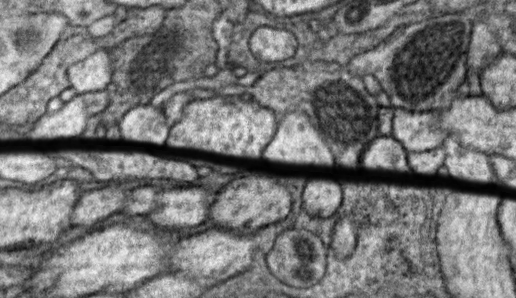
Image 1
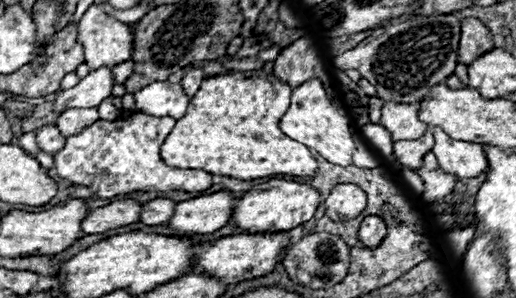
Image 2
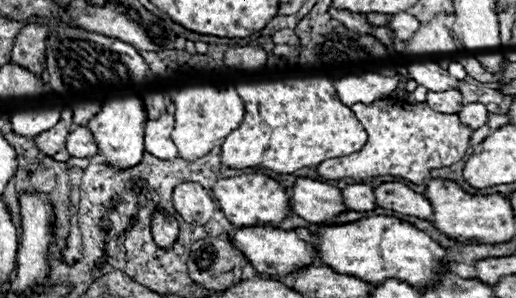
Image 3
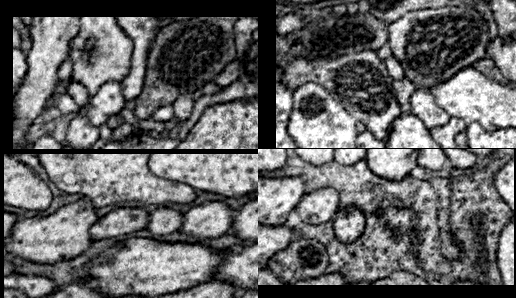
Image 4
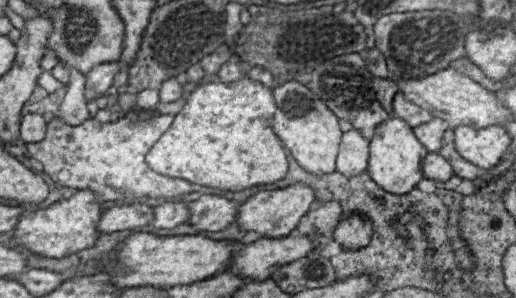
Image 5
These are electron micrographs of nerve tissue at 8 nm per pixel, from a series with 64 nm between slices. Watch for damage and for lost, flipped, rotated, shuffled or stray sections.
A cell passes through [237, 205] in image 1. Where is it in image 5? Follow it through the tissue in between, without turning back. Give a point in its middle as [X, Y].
[277, 213]

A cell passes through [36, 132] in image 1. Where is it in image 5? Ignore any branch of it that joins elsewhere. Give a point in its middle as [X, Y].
[100, 80]

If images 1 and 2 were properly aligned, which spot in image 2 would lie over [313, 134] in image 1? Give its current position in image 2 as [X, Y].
[324, 108]

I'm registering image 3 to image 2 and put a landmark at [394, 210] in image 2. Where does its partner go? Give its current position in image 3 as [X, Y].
[144, 211]

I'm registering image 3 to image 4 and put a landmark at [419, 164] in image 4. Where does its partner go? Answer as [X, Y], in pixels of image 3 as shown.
[90, 149]

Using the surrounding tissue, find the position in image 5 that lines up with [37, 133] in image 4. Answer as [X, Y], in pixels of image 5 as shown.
[25, 117]

